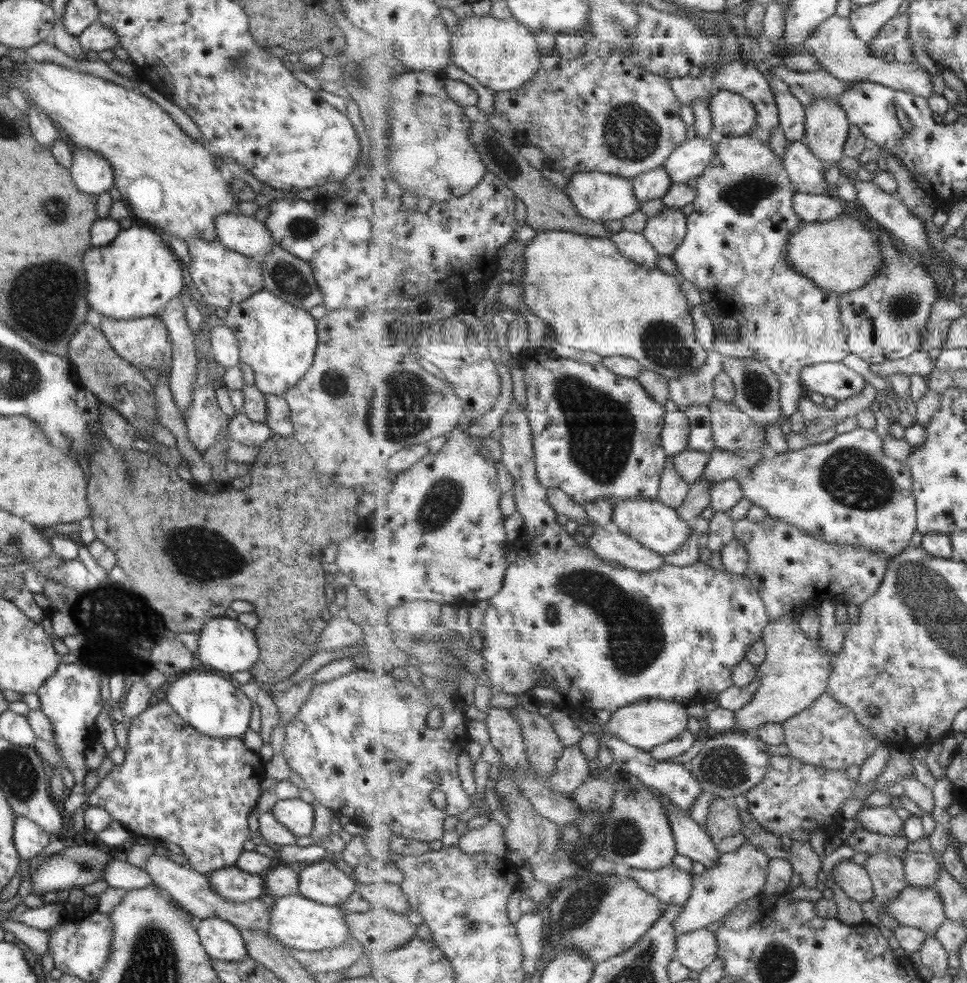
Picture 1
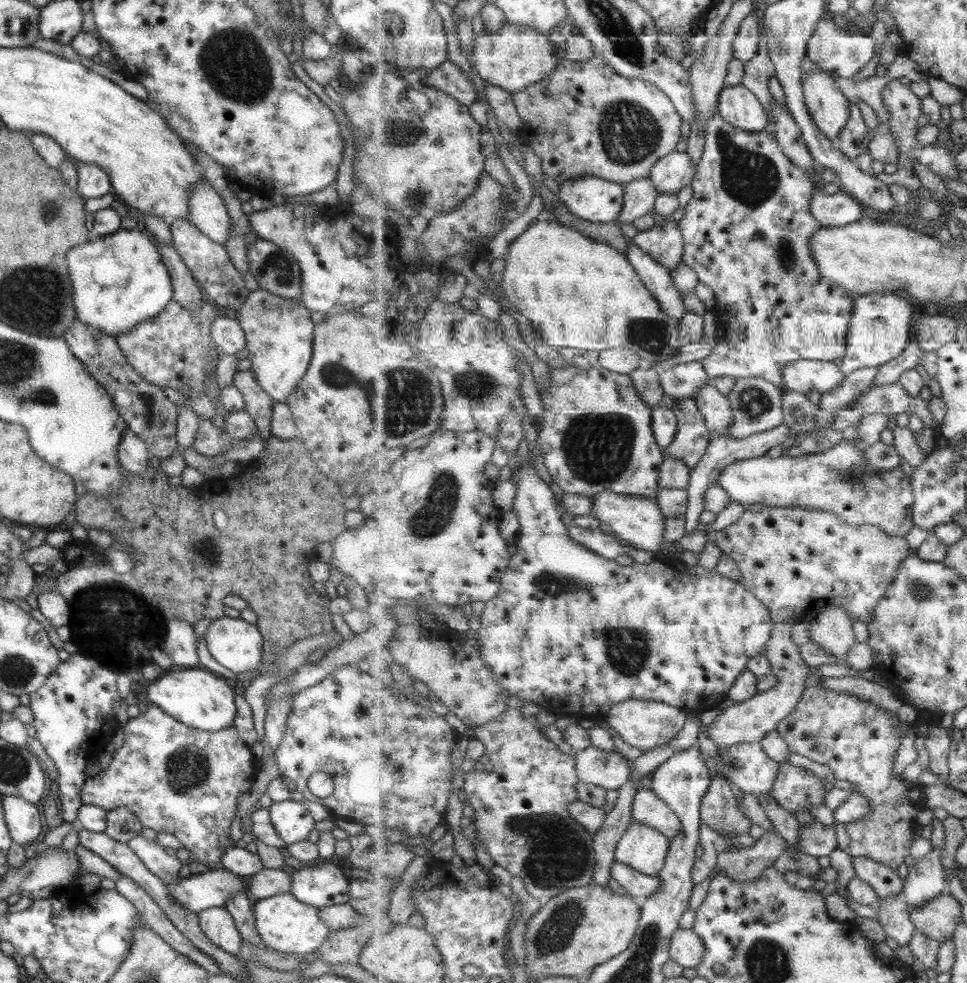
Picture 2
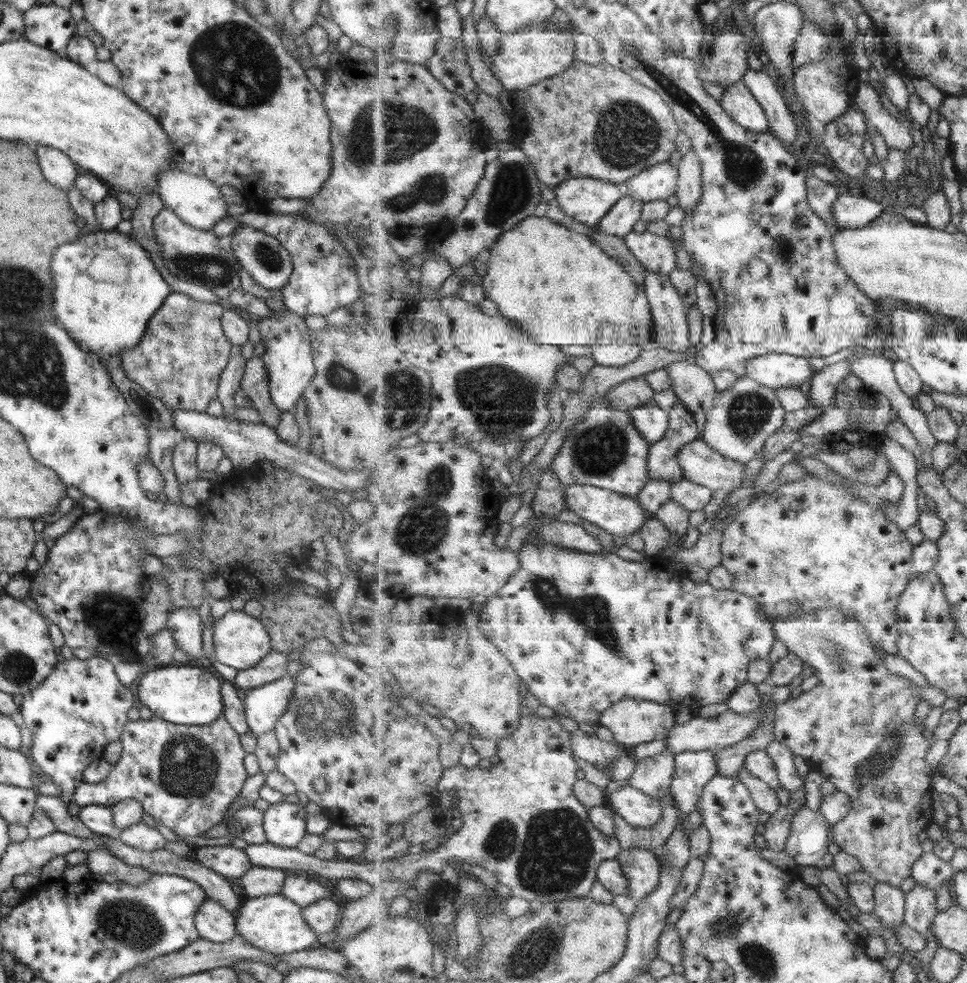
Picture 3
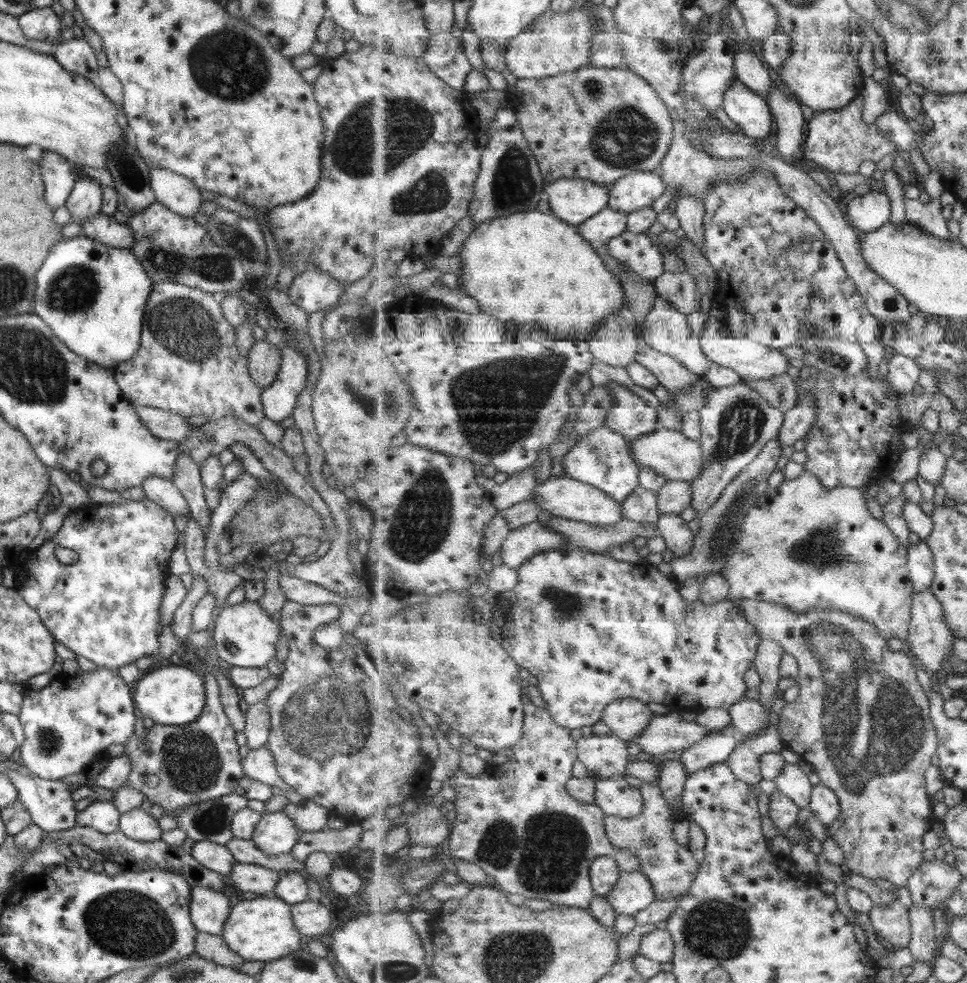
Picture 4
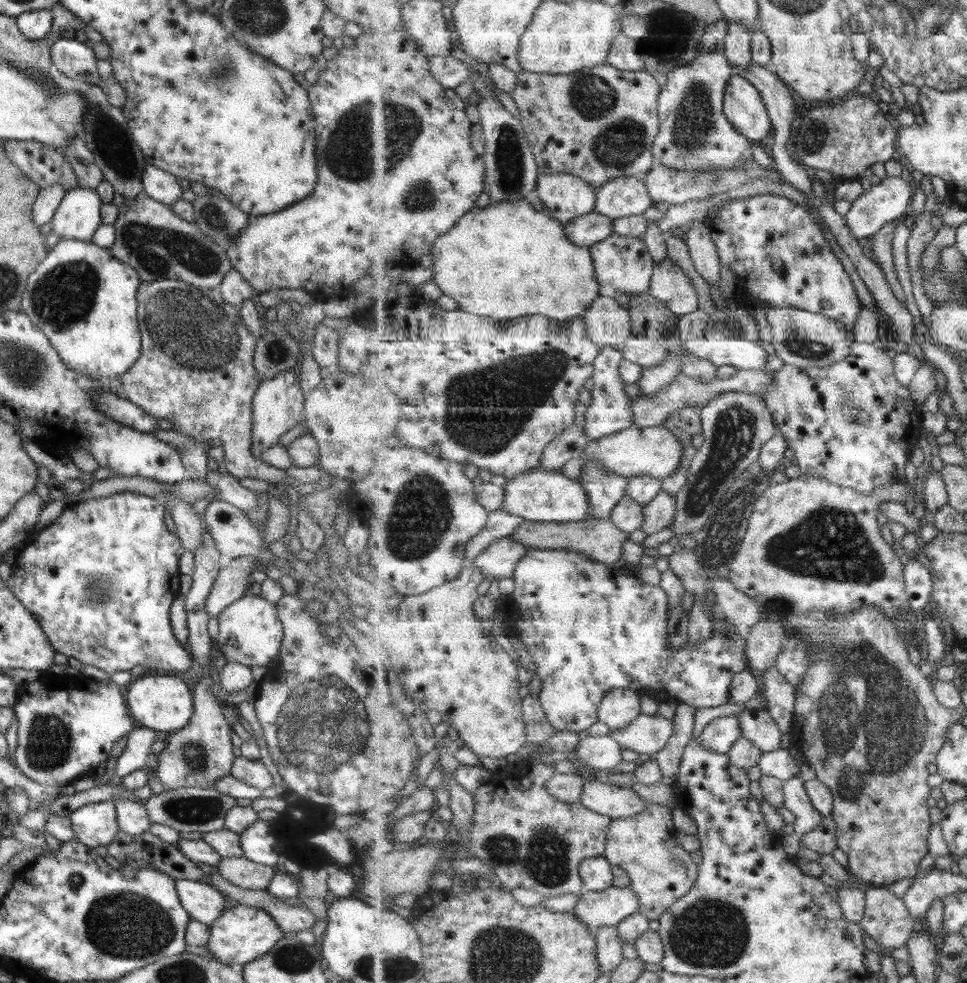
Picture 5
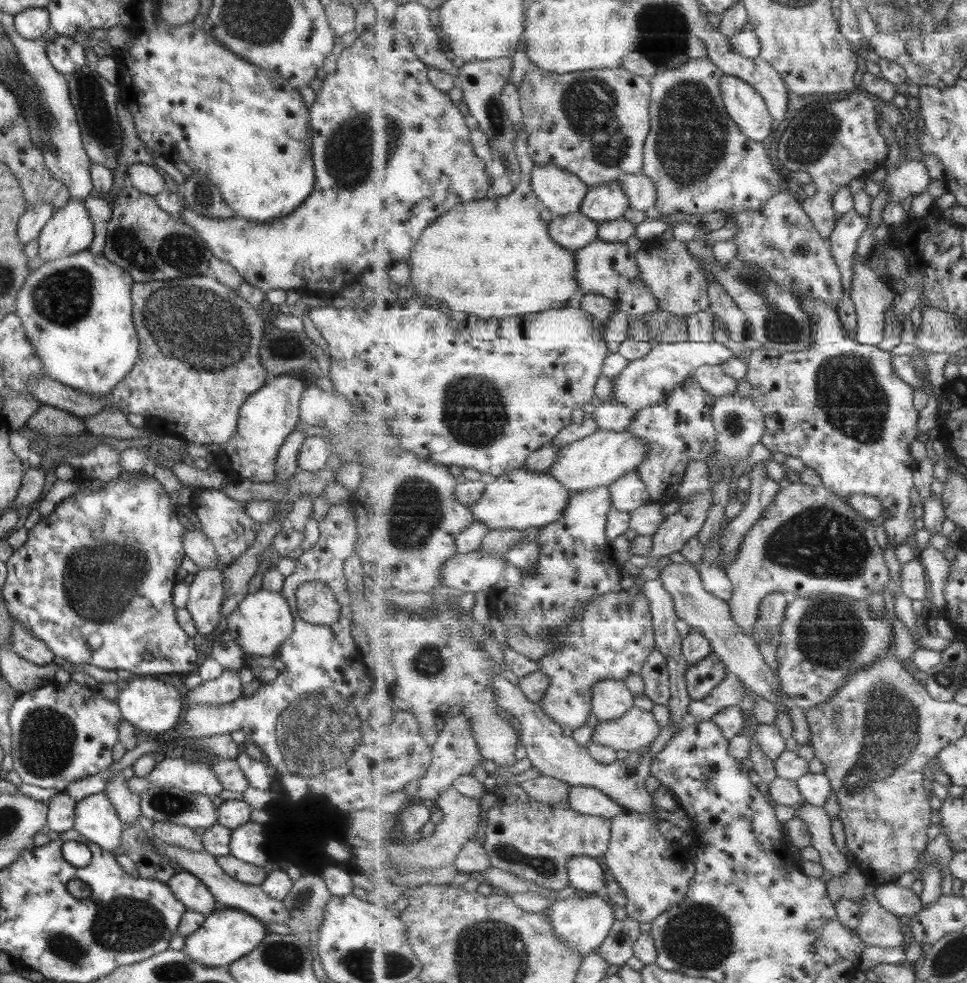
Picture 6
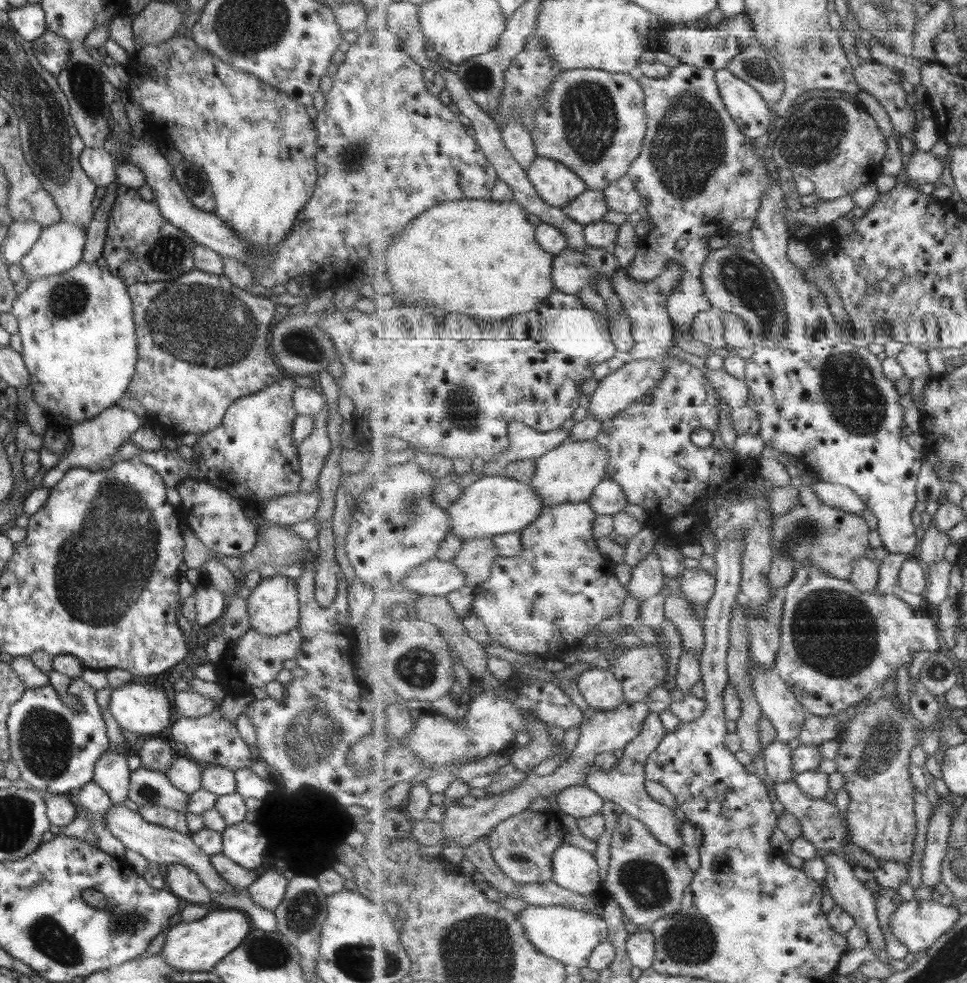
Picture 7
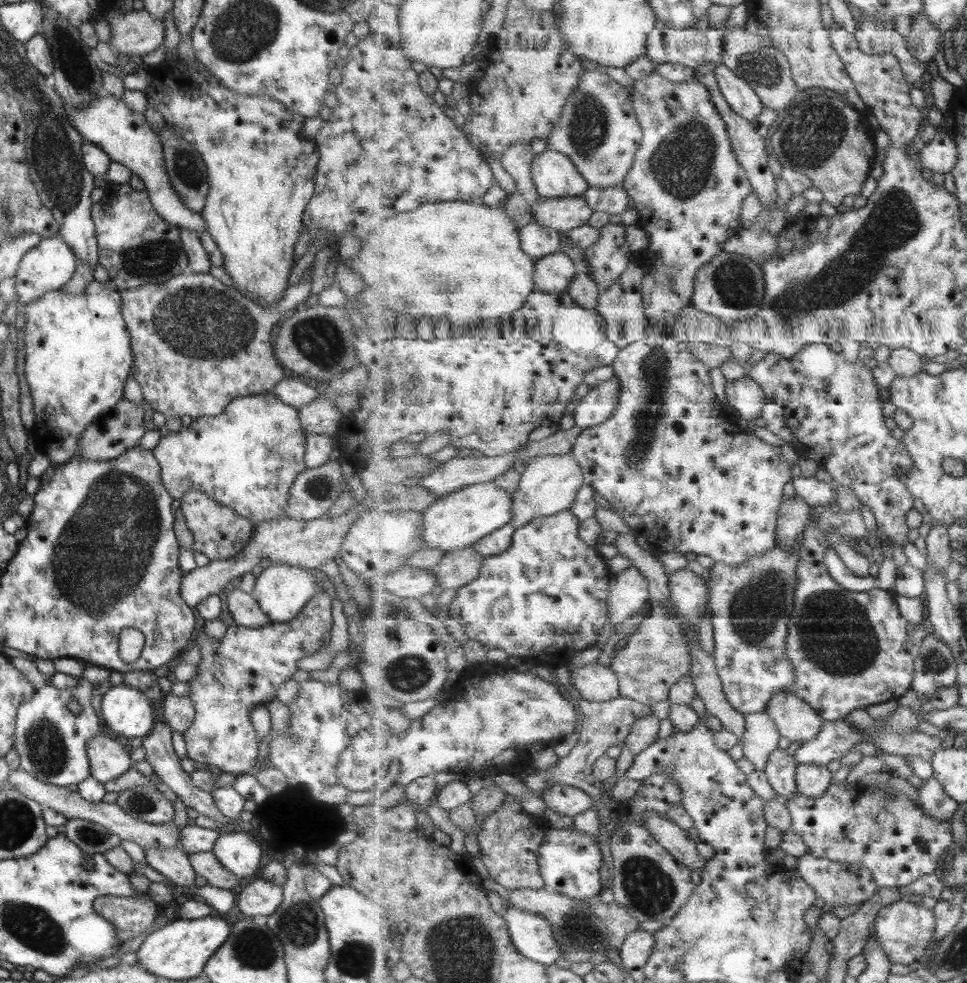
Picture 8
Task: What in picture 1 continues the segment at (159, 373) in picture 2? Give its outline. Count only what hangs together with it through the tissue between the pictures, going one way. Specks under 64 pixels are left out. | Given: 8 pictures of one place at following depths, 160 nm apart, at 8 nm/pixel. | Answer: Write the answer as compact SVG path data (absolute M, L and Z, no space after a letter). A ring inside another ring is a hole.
M160 316L133 318L129 320L113 320L112 318L100 318L98 327L104 334L111 348L136 369L162 370L169 368L171 364L172 344L169 331L165 328Z

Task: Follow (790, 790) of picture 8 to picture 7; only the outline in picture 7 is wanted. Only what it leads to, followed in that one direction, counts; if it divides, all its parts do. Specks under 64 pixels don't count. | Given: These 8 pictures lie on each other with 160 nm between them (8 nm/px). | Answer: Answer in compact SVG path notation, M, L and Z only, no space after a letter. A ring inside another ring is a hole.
M778 738L764 749L763 757L769 777L775 784L785 783L795 776L793 748L788 743L781 742Z

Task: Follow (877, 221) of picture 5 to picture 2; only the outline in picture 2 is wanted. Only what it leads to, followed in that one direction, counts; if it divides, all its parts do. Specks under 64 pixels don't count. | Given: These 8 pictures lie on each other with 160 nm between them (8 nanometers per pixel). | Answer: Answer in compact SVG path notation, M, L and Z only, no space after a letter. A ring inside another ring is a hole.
M817 190L812 198L812 213L823 227L847 226L863 218L861 202L847 192L827 194Z

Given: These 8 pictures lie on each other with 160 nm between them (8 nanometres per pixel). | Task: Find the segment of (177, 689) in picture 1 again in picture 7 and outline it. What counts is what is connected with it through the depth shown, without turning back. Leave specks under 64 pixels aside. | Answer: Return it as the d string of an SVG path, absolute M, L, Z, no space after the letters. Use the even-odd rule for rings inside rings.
M126 683L112 689L108 710L120 728L152 735L169 724L169 702L161 687Z

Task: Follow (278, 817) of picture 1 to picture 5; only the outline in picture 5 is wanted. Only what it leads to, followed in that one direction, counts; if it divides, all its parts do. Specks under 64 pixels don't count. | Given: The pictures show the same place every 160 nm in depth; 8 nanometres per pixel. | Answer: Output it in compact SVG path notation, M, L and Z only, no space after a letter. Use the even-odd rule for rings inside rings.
M257 819L238 834L242 856L251 862L273 866L281 860L276 851L278 840L274 838L272 821Z

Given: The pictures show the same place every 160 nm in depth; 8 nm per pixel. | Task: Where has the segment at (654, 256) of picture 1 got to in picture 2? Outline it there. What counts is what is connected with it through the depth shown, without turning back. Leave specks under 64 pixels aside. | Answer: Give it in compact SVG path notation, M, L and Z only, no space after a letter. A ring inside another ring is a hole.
M631 240L627 258L636 268L637 274L640 275L653 297L661 303L664 312L677 320L682 320L686 313L685 306L683 306L683 298L671 276L671 270L657 262L647 254L647 251Z

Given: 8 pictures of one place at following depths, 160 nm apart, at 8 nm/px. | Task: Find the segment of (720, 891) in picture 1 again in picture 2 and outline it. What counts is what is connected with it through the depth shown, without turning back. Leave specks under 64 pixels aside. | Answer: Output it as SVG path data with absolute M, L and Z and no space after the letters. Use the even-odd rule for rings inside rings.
M773 828L757 839L752 847L720 852L718 854L718 866L719 869L726 870L730 877L742 883L753 882L764 875L764 870L775 866L776 860L788 850L788 847L789 844L785 838Z

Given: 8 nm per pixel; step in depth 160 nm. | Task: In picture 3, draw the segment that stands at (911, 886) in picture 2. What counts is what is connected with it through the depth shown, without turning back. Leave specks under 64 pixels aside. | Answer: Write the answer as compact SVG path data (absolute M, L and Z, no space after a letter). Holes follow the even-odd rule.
M915 883L906 894L906 913L904 924L918 930L923 935L930 935L932 924L938 913L937 891L924 884Z

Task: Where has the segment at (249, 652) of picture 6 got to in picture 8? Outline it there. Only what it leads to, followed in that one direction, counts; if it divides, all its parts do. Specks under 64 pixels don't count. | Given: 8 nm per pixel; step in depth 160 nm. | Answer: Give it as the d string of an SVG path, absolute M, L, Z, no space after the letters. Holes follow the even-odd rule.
M270 564L255 578L255 585L250 595L271 623L285 624L307 604L308 600L322 591L321 587L322 584L309 570L297 566Z

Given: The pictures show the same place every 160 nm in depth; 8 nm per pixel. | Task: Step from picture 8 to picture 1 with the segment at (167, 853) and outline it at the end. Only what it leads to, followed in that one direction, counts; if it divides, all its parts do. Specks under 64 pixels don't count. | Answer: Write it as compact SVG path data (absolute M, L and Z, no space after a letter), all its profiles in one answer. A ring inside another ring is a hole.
M213 915L197 920L195 927L207 956L233 962L246 955L245 939L230 922Z

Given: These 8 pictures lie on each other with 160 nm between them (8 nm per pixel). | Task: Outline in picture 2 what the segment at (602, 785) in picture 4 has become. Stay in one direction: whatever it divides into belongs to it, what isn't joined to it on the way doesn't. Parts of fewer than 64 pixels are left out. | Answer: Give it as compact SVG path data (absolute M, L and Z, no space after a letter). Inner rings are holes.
M648 787L635 794L632 818L656 828L670 839L678 837L684 827L677 813Z

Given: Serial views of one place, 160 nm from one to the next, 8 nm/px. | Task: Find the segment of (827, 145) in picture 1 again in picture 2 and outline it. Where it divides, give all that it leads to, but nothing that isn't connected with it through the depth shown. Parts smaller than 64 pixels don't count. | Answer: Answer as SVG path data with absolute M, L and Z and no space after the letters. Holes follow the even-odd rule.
M804 73L803 78L804 98L809 112L812 114L816 125L833 141L838 144L839 138L845 125L848 123L850 113L850 101L844 92L837 86L837 82L831 76L825 76L825 73Z

